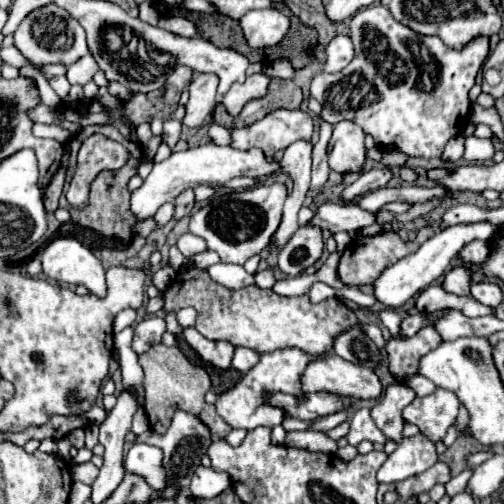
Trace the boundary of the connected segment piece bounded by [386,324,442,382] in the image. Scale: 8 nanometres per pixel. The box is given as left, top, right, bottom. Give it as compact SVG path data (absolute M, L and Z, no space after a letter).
M434 324L424 326L412 338L406 338L406 340L392 338L386 346L390 374L396 378L396 382L404 382L408 376L418 374L420 358L432 352L434 348L438 348L440 344L442 344L442 338L434 328Z

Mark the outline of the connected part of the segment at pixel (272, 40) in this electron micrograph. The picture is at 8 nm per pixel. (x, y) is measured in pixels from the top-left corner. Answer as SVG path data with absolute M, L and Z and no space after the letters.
M274 8L250 10L240 18L240 26L252 48L266 48L278 44L284 38L290 18Z

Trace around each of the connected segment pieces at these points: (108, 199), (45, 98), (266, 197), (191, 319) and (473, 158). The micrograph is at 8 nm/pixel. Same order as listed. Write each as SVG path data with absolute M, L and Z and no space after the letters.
M86 126L86 128L82 128L76 136L78 136L78 138L88 138L88 136L94 134L94 132L100 132L100 134L108 136L108 138L112 138L112 140L124 144L124 146L130 150L130 160L128 160L128 164L126 164L124 168L120 168L118 172L102 172L102 174L94 180L94 184L92 184L92 188L90 188L90 204L88 204L84 210L68 208L64 196L62 196L62 204L60 204L60 206L70 212L72 222L76 222L78 226L90 228L90 230L94 230L94 232L98 232L98 234L102 234L102 236L116 236L116 238L124 240L126 244L130 244L130 240L132 240L132 236L134 236L134 234L132 234L132 228L134 228L134 224L136 224L138 220L136 220L136 216L130 212L128 180L136 174L140 162L144 160L144 152L142 152L142 146L140 146L138 142L132 142L132 140L124 138L124 136L118 132L118 128L114 128L114 126Z
M24 66L24 68L19 69L19 72L22 77L28 76L36 80L41 103L52 109L56 109L62 103L62 99L50 87L46 78L44 78L39 70L32 66Z
M280 182L222 194L190 216L190 232L204 238L208 248L214 250L222 258L222 262L244 266L250 256L260 254L270 244L282 222L282 206L286 198L288 190Z
M182 308L176 316L178 316L178 322L182 328L194 326L194 322L196 322L196 310L194 308Z
M476 136L466 138L466 152L464 152L464 160L470 162L482 162L482 160L490 160L494 154L494 146L492 140L482 140Z

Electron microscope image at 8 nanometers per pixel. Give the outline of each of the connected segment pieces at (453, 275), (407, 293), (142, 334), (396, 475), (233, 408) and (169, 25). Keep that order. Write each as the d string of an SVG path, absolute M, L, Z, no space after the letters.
M458 264L444 274L442 288L456 296L470 296L470 282L472 282L472 268Z
M456 224L456 226L450 226L450 228L434 234L414 254L406 256L404 260L398 260L394 266L390 266L382 272L382 276L374 282L374 296L388 308L402 306L408 298L412 298L414 294L418 294L420 290L430 286L436 278L440 278L446 272L450 260L458 254L458 250L464 244L468 244L472 240L492 242L492 238L496 234L498 234L496 224Z
M148 316L140 324L136 324L134 330L134 340L132 340L132 350L136 354L146 352L150 346L158 344L162 334L166 332L166 322L160 316Z
M424 434L404 438L400 446L388 456L384 466L378 470L378 482L400 482L404 478L416 476L438 462L434 442Z
M284 348L284 350L276 350L270 354L262 354L260 362L228 392L224 392L218 402L216 402L216 410L218 414L232 426L232 428L242 428L246 432L252 432L258 426L268 426L274 428L276 424L282 424L284 418L288 418L288 414L282 408L270 406L266 400L270 394L274 392L284 392L284 394L292 394L298 400L304 400L304 392L302 392L302 374L306 370L306 366L310 362L316 360L324 360L328 358L328 354L322 356L310 356L298 348Z
M170 16L170 18L160 18L158 20L158 26L168 30L168 32L174 32L174 34L180 34L180 36L196 36L196 26L186 20L186 18L180 18L180 16Z

